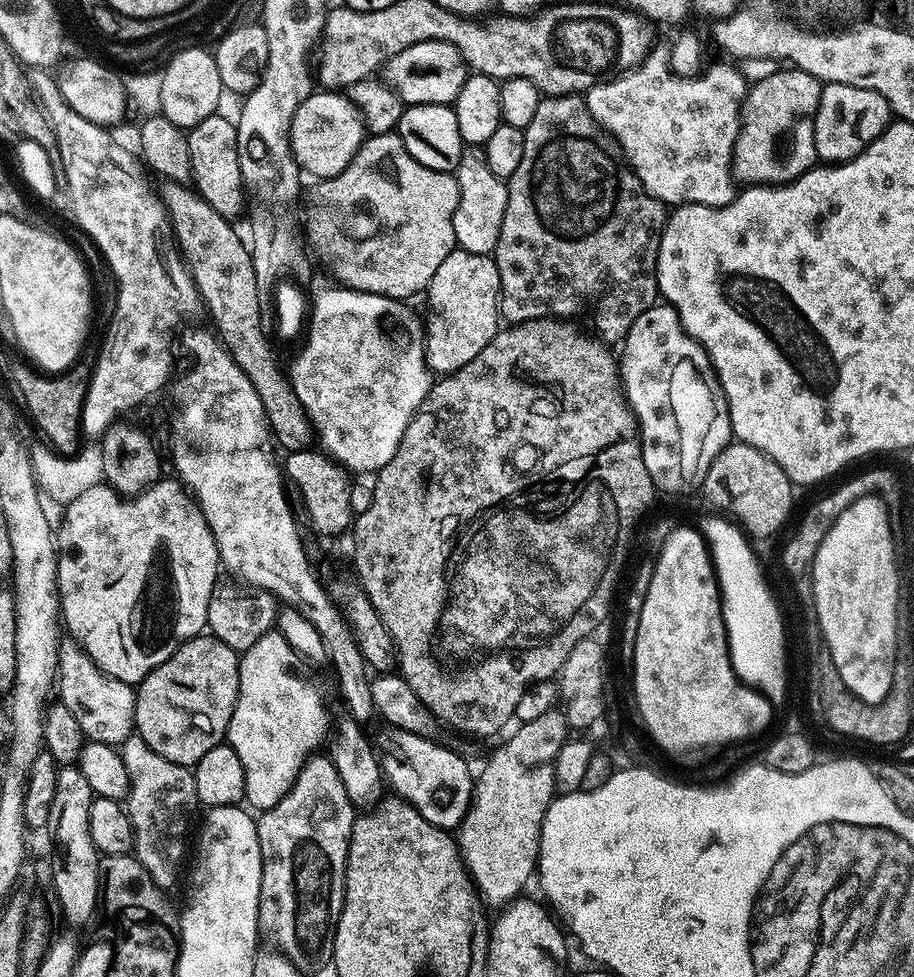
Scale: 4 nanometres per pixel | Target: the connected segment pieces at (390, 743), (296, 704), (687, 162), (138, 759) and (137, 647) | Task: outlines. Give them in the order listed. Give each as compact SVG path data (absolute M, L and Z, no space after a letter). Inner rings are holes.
M382 728L374 736L374 745L387 787L392 787L399 799L412 804L426 822L445 830L459 829L472 801L474 772L468 769L467 762L454 749L435 744L435 739L400 728Z
M277 630L258 638L240 656L238 698L226 742L238 754L246 774L244 800L256 810L282 802L320 739L322 742L330 732L330 715L324 709L324 700L300 673L300 666L300 656Z
M656 46L635 68L605 78L587 89L584 101L605 132L616 137L627 167L635 172L642 186L655 200L665 206L705 204L711 208L721 208L738 195L732 155L740 134L742 109L749 87L749 81L744 81L743 74L728 64L705 67L699 74L681 74L670 63L669 49Z
M135 734L126 737L118 751L122 762L126 762L129 778L126 811L132 827L132 852L156 885L172 890L184 868L192 819L196 816L196 808L201 807L194 771L191 767L162 758L162 754L154 754L143 738Z
M160 478L151 487L145 489L133 498L125 498L115 489L108 486L107 483L101 482L90 486L74 498L63 509L64 525L58 528L58 559L56 562L56 582L60 589L60 610L65 627L68 628L71 637L83 645L88 657L93 660L101 670L118 678L122 682L139 686L140 683L162 662L166 662L170 657L180 649L188 640L194 639L205 631L208 622L208 607L212 593L218 587L216 575L222 572L218 546L214 542L214 534L202 514L202 510L197 506L196 501L186 491L179 479Z

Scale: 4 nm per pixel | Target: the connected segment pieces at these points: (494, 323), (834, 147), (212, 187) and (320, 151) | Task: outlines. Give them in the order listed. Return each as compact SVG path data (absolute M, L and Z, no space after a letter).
M457 246L453 252L446 254L442 266L434 270L434 278L430 278L426 289L427 296L428 312L432 317L426 320L424 357L429 372L445 377L466 366L466 362L478 358L478 354L482 354L482 350L486 350L488 343L501 331L500 275L495 259L491 255L474 254Z
M824 84L820 90L818 110L814 116L814 146L816 155L824 162L852 160L874 138L878 138L888 127L894 113L886 98L874 90L862 90L858 86Z
M217 114L210 118L202 118L198 126L187 129L186 135L190 150L191 183L196 192L206 202L210 202L210 206L214 206L218 214L236 218L244 208L246 185L238 158L238 134L235 123L231 119L228 121L223 114Z
M313 90L298 106L294 121L294 155L297 164L305 173L312 176L321 176L324 182L331 181L332 177L342 174L346 166L358 154L358 150L366 139L366 123L363 113L356 103L340 90Z

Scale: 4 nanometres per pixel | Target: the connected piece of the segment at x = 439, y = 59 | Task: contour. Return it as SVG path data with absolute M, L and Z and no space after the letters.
M427 40L415 43L388 60L384 67L385 81L400 95L407 105L451 105L462 90L470 70L457 46L445 40Z

